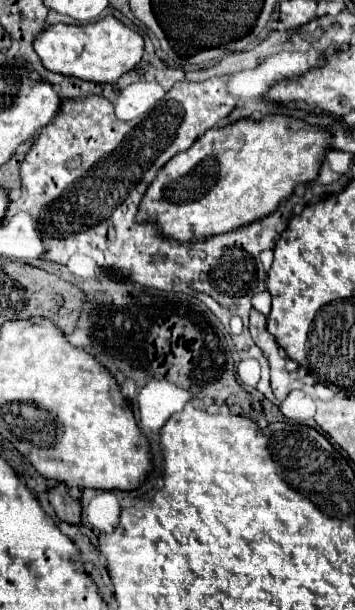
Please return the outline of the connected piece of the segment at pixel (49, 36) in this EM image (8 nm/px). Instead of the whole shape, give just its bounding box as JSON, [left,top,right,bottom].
[35,16,145,82]

